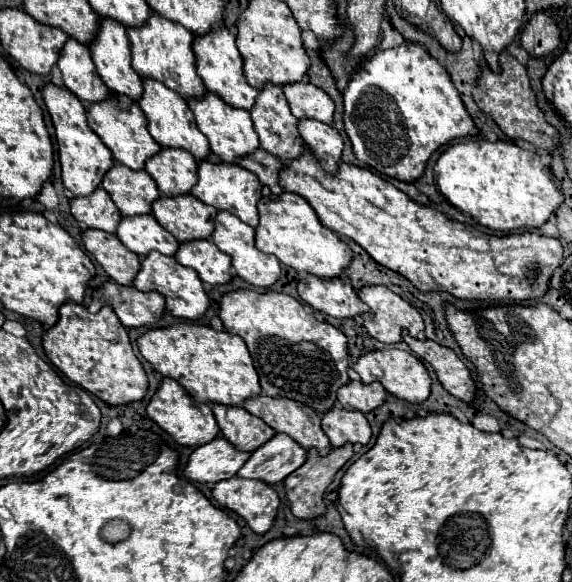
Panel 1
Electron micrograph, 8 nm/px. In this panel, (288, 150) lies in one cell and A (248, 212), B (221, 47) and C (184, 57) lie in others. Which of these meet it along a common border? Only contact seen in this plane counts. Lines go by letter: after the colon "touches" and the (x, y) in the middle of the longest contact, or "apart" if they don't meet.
A: apart
B: touches (255, 101)
C: apart

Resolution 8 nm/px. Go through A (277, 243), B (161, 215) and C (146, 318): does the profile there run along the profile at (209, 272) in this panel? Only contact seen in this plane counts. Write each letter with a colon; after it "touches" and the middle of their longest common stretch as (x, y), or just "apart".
A: apart
B: touches (195, 239)
C: apart

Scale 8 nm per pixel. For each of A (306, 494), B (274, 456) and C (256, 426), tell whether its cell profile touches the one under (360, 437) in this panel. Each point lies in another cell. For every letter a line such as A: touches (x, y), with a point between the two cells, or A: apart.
A: touches (341, 445)
B: apart
C: apart

